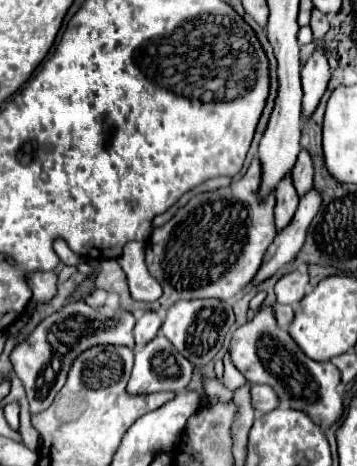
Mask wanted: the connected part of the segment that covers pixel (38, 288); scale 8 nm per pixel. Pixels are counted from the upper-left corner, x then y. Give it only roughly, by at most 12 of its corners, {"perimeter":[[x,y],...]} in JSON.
{"perimeter":[[54,271],[32,273],[28,285],[36,305],[56,297],[58,275]]}

